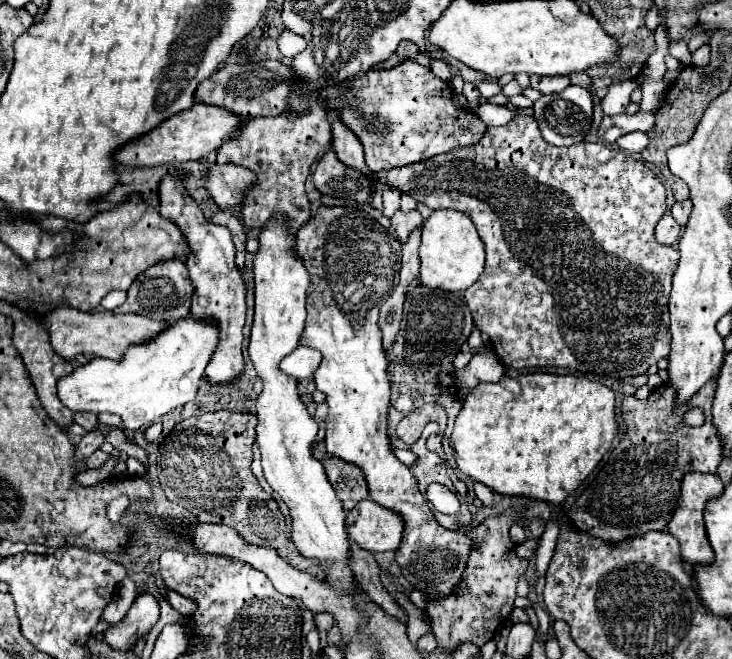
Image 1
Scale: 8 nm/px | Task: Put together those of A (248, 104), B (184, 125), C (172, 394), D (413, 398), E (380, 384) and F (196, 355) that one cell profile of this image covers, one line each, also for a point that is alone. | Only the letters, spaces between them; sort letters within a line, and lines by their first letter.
A
B
C F
D
E

